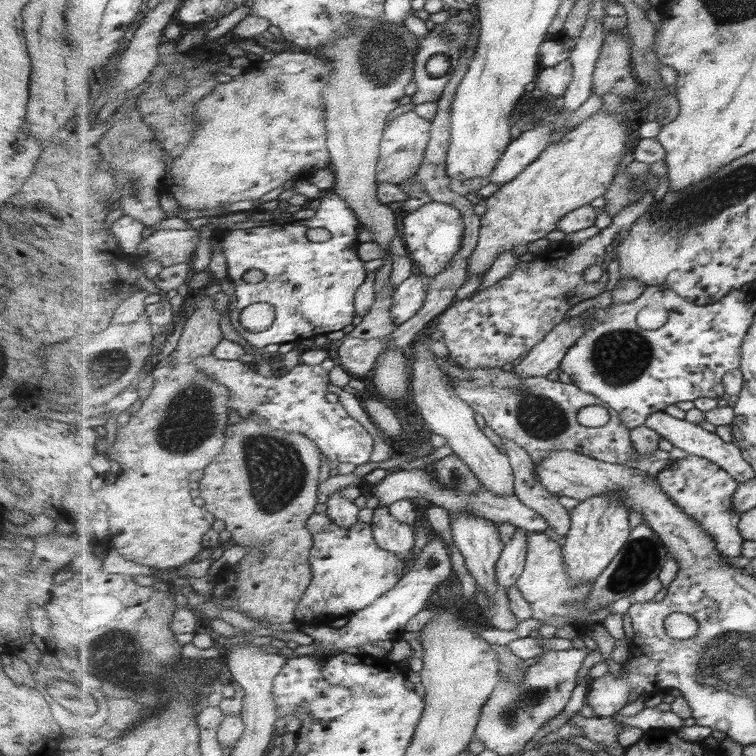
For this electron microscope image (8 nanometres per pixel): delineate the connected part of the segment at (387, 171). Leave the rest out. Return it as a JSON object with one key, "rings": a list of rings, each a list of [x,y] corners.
{"rings":[[[407,112],[389,122],[380,145],[378,158],[378,184],[400,184],[409,177],[415,177],[423,164],[429,142],[431,141],[432,121],[421,118],[417,112]]]}

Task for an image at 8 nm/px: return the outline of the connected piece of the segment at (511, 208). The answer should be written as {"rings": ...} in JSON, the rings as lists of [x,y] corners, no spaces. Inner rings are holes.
{"rings":[[[605,110],[594,114],[589,120],[571,128],[562,134],[556,141],[537,157],[515,180],[504,184],[486,199],[488,211],[482,216],[480,228],[480,239],[477,248],[470,254],[469,276],[483,275],[495,260],[499,258],[501,252],[507,250],[520,251],[529,242],[545,238],[549,232],[558,230],[559,221],[569,213],[580,207],[587,206],[595,199],[605,196],[607,190],[612,185],[615,173],[619,170],[623,156],[627,154],[627,149],[631,143],[627,141],[627,130],[634,130],[635,125],[631,119],[623,113],[621,116],[608,115]]]}

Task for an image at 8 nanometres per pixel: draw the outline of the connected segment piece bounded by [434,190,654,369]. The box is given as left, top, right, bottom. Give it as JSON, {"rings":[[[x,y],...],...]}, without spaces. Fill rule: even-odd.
{"rings":[[[650,190],[639,201],[631,202],[627,209],[612,219],[608,227],[573,248],[569,260],[567,255],[559,255],[550,260],[521,261],[509,275],[494,285],[478,293],[475,291],[469,298],[456,300],[438,316],[434,327],[444,333],[443,341],[449,350],[449,360],[467,369],[499,369],[521,358],[521,354],[528,353],[563,322],[563,316],[567,316],[575,304],[607,290],[607,269],[611,266],[607,262],[609,253],[605,248],[616,237],[622,236],[619,233],[621,230],[626,231],[638,218],[643,217],[653,204],[653,192]],[[595,264],[601,266],[602,275],[594,282],[587,282],[583,278],[583,272]]]}

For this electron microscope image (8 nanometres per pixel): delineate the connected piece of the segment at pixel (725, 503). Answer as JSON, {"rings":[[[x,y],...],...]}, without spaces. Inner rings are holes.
{"rings":[[[688,454],[677,459],[670,467],[664,468],[657,474],[656,479],[678,505],[714,536],[719,554],[729,558],[741,557],[741,544],[745,539],[738,526],[742,513],[736,512],[732,507],[732,496],[739,488],[740,482],[737,482],[730,472],[707,457]]]}

